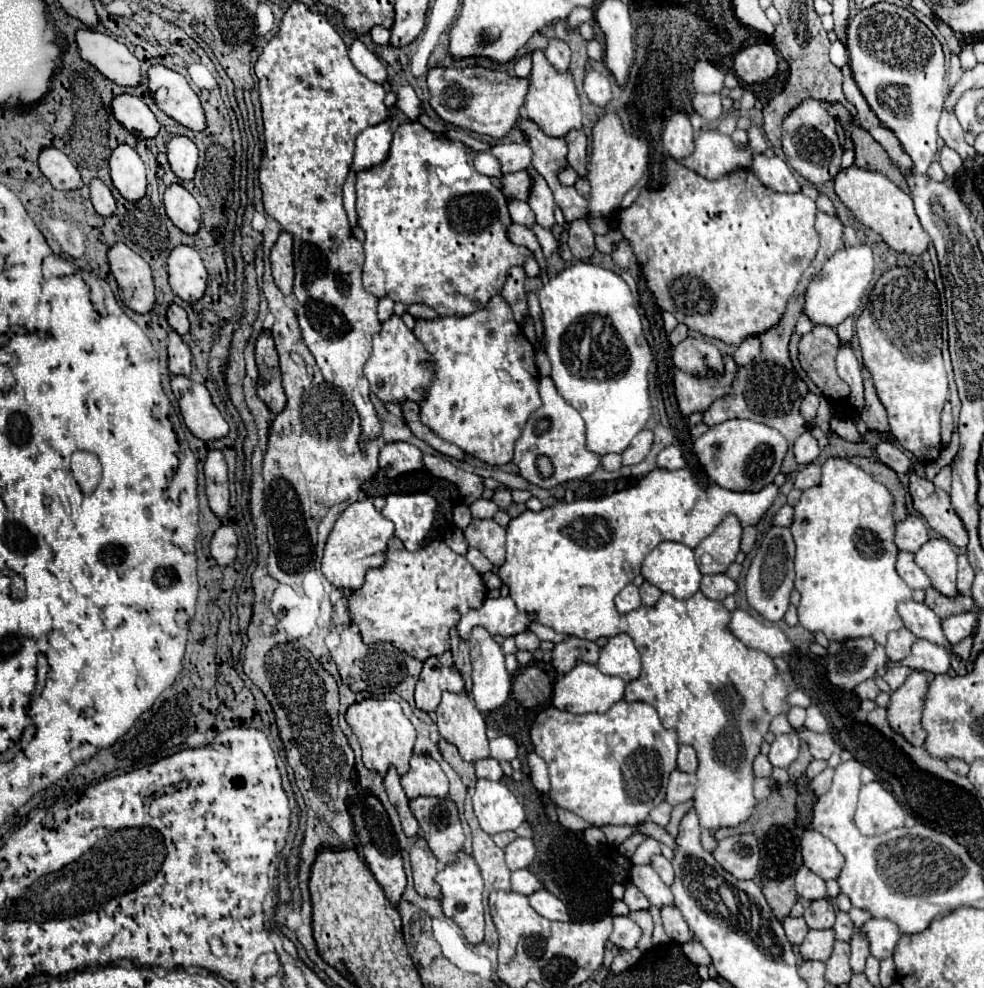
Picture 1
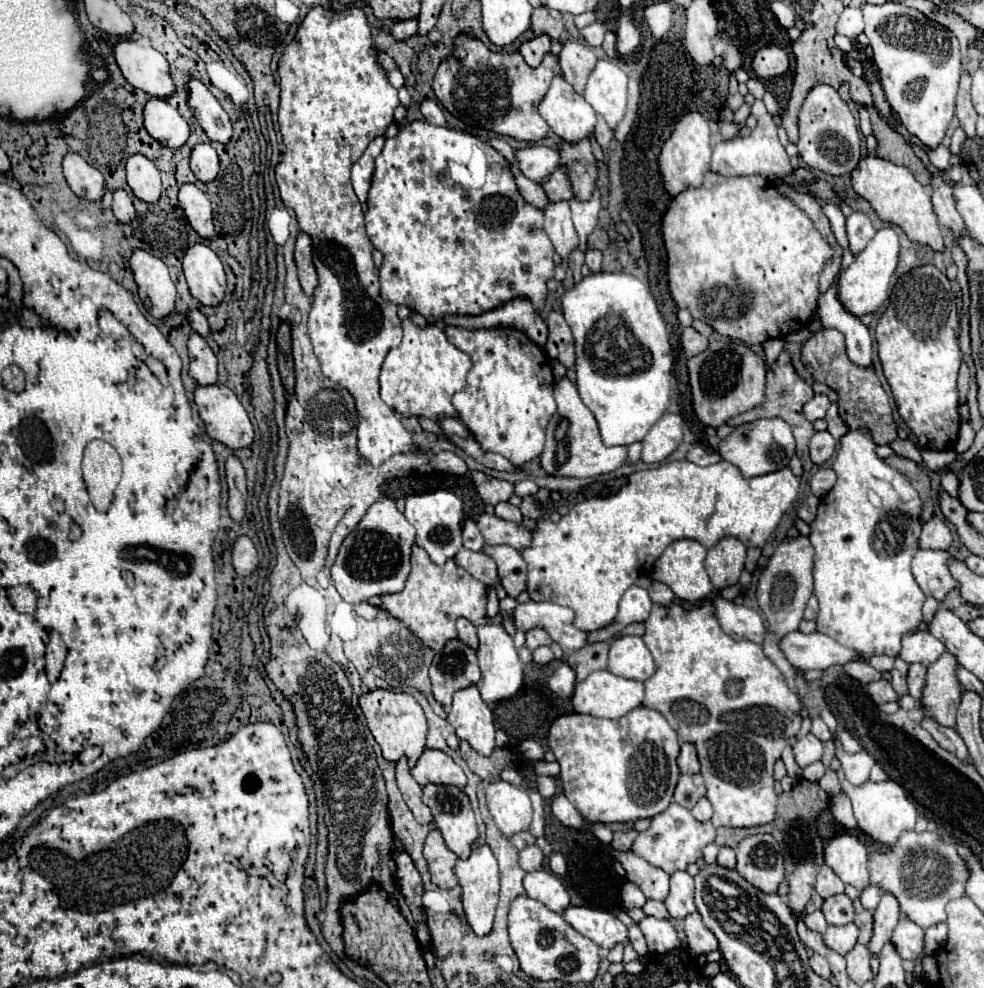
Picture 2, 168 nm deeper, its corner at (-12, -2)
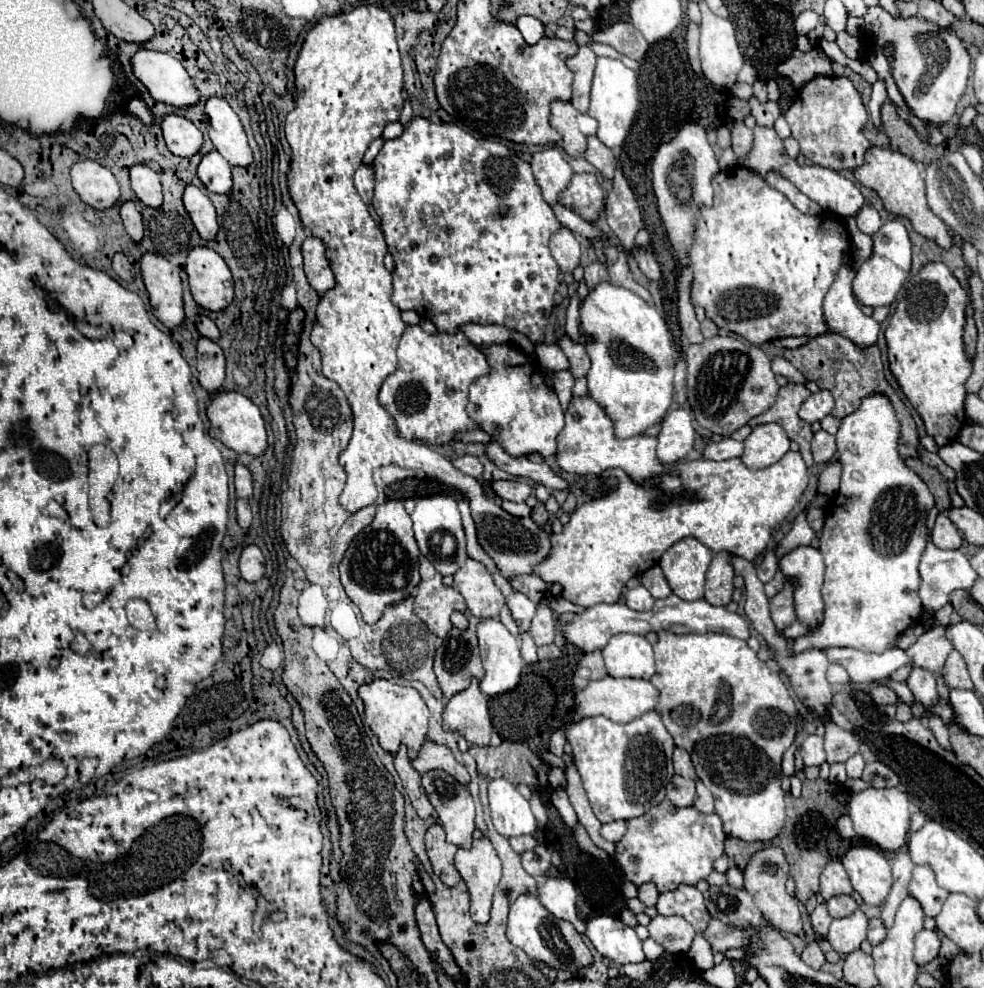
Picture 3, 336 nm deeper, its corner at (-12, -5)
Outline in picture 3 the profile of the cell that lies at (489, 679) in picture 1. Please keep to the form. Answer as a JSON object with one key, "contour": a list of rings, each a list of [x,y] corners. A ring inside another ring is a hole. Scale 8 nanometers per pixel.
{"contour":[[[488,618],[488,620],[480,620],[480,624],[478,624],[478,642],[480,642],[480,658],[482,658],[482,664],[486,670],[484,678],[480,680],[480,690],[488,696],[498,696],[498,694],[512,690],[518,684],[520,672],[524,668],[518,640],[506,630],[506,626],[502,622]]]}

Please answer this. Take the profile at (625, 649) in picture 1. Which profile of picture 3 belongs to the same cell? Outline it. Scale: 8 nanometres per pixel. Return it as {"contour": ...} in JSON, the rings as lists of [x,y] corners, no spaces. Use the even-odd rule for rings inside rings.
{"contour":[[[616,634],[602,648],[604,664],[614,678],[652,678],[654,652],[652,644],[638,634]]]}

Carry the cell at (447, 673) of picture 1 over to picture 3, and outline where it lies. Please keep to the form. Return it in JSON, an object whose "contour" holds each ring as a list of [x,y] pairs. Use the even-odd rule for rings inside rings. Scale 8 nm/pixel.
{"contour":[[[470,616],[470,626],[466,630],[452,628],[442,640],[442,646],[436,650],[434,672],[440,682],[446,698],[468,688],[472,678],[482,678],[484,668],[480,662],[478,642],[476,642],[476,616]]]}

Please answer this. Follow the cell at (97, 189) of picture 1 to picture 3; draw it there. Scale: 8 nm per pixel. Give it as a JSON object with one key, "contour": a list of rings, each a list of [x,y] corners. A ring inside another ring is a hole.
{"contour":[[[124,202],[120,206],[120,216],[122,216],[122,222],[124,222],[126,232],[130,234],[130,238],[134,242],[140,242],[142,236],[144,236],[144,224],[142,224],[140,206],[136,202]]]}

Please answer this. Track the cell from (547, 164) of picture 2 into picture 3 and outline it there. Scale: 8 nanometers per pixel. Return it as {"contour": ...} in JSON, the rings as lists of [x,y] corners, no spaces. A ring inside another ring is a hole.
{"contour":[[[546,148],[542,152],[534,154],[532,160],[532,170],[536,176],[536,182],[542,188],[542,196],[548,204],[558,204],[560,192],[568,188],[574,170],[572,166],[564,160],[564,156],[556,148]]]}

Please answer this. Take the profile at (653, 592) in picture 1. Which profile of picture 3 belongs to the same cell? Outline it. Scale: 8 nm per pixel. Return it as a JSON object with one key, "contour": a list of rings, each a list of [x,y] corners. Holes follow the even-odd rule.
{"contour":[[[658,564],[652,566],[652,568],[648,568],[648,570],[640,576],[640,582],[642,582],[642,586],[644,586],[654,598],[666,598],[666,596],[672,594],[672,590],[670,590],[670,586],[668,586],[668,582],[666,582],[666,578],[664,578],[664,574],[662,574],[662,570],[660,570]]]}

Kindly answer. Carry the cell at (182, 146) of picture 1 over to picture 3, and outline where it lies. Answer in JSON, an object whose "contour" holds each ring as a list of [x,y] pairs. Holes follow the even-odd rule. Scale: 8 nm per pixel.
{"contour":[[[216,150],[208,152],[202,158],[198,166],[198,178],[204,182],[204,186],[210,192],[216,192],[216,194],[232,192],[232,168]]]}

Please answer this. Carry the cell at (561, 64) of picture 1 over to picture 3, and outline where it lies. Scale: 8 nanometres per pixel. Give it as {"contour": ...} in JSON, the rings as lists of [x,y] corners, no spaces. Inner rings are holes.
{"contour":[[[580,46],[576,56],[570,56],[566,60],[568,68],[574,72],[574,94],[572,94],[572,104],[580,112],[588,112],[588,102],[590,102],[590,84],[592,84],[592,74],[594,74],[594,64],[596,64],[596,54],[588,46]]]}

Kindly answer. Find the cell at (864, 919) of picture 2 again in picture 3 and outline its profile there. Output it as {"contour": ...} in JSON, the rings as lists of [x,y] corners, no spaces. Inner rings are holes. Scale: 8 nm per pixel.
{"contour":[[[870,920],[870,924],[868,924],[868,942],[870,942],[872,946],[876,946],[876,944],[880,944],[884,938],[886,938],[886,928],[884,928],[882,920]]]}

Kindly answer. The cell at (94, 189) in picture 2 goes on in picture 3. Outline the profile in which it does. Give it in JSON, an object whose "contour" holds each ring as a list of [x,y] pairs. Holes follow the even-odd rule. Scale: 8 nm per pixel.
{"contour":[[[80,160],[72,166],[72,184],[92,208],[110,210],[120,200],[120,186],[114,174],[94,160]]]}

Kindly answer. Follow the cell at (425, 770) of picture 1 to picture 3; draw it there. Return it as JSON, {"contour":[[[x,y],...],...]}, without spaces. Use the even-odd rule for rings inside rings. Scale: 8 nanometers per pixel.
{"contour":[[[426,740],[418,752],[418,756],[412,760],[412,766],[420,772],[426,774],[430,770],[446,770],[448,774],[452,774],[460,784],[468,784],[470,782],[470,774],[468,770],[454,758],[454,754],[450,752],[448,746],[444,744],[436,744],[432,740]]]}

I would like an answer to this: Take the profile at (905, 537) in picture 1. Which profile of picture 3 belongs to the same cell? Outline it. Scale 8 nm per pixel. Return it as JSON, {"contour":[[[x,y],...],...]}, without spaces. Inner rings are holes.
{"contour":[[[940,514],[936,518],[936,526],[932,528],[932,542],[938,548],[960,548],[962,546],[962,536],[958,532],[958,528],[950,522],[950,518],[946,518],[944,514]]]}

